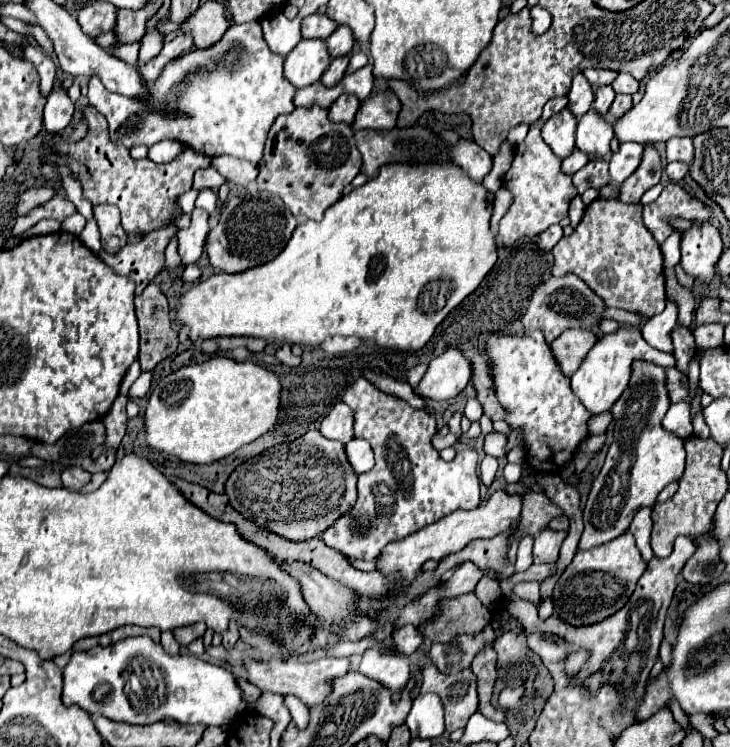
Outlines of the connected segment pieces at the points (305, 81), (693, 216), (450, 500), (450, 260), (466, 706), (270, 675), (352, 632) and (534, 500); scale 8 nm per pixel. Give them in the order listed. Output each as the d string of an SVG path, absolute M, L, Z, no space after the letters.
M302 40L298 48L294 48L286 56L286 74L284 76L296 88L306 88L322 78L330 62L332 58L328 54L324 40Z
M668 184L658 200L644 206L644 224L652 232L658 244L664 244L664 240L672 234L668 218L686 218L696 222L706 222L710 218L708 208L698 200L684 192L678 184Z
M364 378L354 382L342 400L354 410L354 436L372 444L376 468L358 476L356 506L320 534L326 546L352 558L374 560L386 544L414 534L454 510L472 510L480 504L478 454L474 450L458 452L452 462L444 462L430 444L436 422L426 410L416 410L400 398L380 392Z
M428 162L428 164L384 164L384 166L380 168L378 178L368 180L364 186L354 188L350 194L346 194L344 198L340 198L332 208L328 208L328 212L324 214L322 222L314 222L314 220L306 220L306 222L302 222L302 224L296 228L296 232L292 234L292 238L290 238L288 246L284 248L284 252L282 252L280 256L276 256L276 260L272 260L272 262L268 262L268 264L262 264L262 266L256 266L256 268L250 268L248 272L240 272L240 274L224 274L224 272L218 272L218 274L210 276L208 280L202 280L202 282L190 286L184 294L180 294L180 298L178 298L178 302L176 302L176 320L174 320L174 322L180 324L180 326L188 326L188 328L190 328L190 334L188 334L188 336L190 336L192 342L196 342L198 338L200 338L200 340L208 340L208 338L218 338L218 336L254 336L254 338L264 338L264 340L268 340L268 338L274 338L274 340L286 340L288 344L318 346L318 344L322 344L322 340L324 340L326 336L336 336L336 334L340 334L340 336L360 336L360 338L370 338L370 340L376 340L378 346L392 348L392 350L420 350L420 348L430 340L430 336L434 334L436 326L448 316L448 312L454 310L454 308L456 308L456 306L458 306L458 304L460 304L470 292L474 292L474 290L480 286L480 282L484 280L484 276L492 270L492 266L494 266L496 260L498 260L498 250L496 250L494 234L490 232L492 204L494 204L494 198L488 194L488 190L486 190L482 184L476 184L474 180L470 180L470 176L464 174L462 168L456 166L456 164L452 164L452 162L446 162L446 164L444 164L444 162Z
M436 666L422 670L420 692L436 692L446 708L446 730L464 728L468 718L478 710L476 674L466 668L458 674L442 674Z
M244 656L244 668L248 672L248 682L258 686L262 692L276 692L276 694L294 694L298 696L304 704L320 704L324 696L328 696L328 678L342 676L348 672L350 662L346 658L322 658L316 662L298 662L298 660L280 660L280 658L270 658L270 660L256 660L250 656Z
M282 560L280 566L282 566L282 570L284 570L286 574L290 574L292 578L298 580L300 592L302 592L302 596L304 596L308 608L310 608L314 614L320 614L322 620L326 620L326 622L332 624L334 628L338 628L338 624L348 624L348 636L346 636L346 640L356 642L356 640L360 640L360 638L372 634L372 632L378 628L378 624L380 624L378 620L360 620L360 616L356 616L354 592L352 592L348 586L344 586L344 584L340 584L340 582L336 582L336 580L324 576L320 570L312 568L310 564L304 564L304 562L286 562L286 560Z
M528 491L522 498L522 514L520 514L520 524L516 530L516 536L512 540L512 550L508 552L508 558L514 560L516 558L516 546L518 546L518 538L522 534L538 534L540 530L544 530L548 526L548 522L556 516L564 514L564 510L560 506L556 506L545 493Z

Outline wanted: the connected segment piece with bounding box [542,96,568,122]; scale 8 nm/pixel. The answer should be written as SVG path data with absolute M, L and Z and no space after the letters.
M566 96L564 98L552 98L552 100L548 100L546 106L544 106L544 112L542 112L542 122L546 122L550 116L554 116L562 108L566 108L566 104L568 104Z

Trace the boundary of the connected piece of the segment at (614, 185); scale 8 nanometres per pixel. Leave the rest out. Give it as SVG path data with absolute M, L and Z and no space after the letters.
M622 142L618 152L610 158L610 186L600 190L600 196L604 198L616 198L618 186L636 170L636 164L640 164L640 156L644 152L642 144L636 142Z

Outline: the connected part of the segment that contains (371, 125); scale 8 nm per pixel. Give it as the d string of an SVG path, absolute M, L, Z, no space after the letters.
M392 90L378 92L376 96L370 96L362 102L360 112L356 114L356 120L352 124L354 130L392 130L396 126L398 114L400 114L400 100Z

